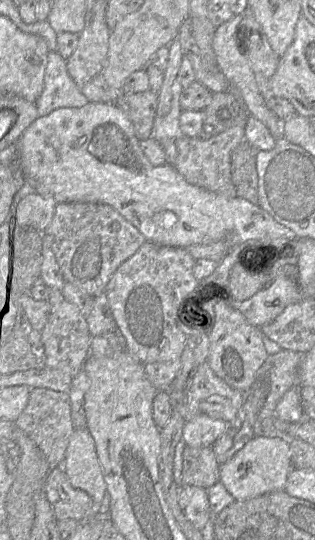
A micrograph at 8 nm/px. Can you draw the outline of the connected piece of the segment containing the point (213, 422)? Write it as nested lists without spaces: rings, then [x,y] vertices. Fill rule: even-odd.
[[[201,414],[185,421],[182,438],[187,446],[208,447],[215,443],[227,427],[225,421]]]

